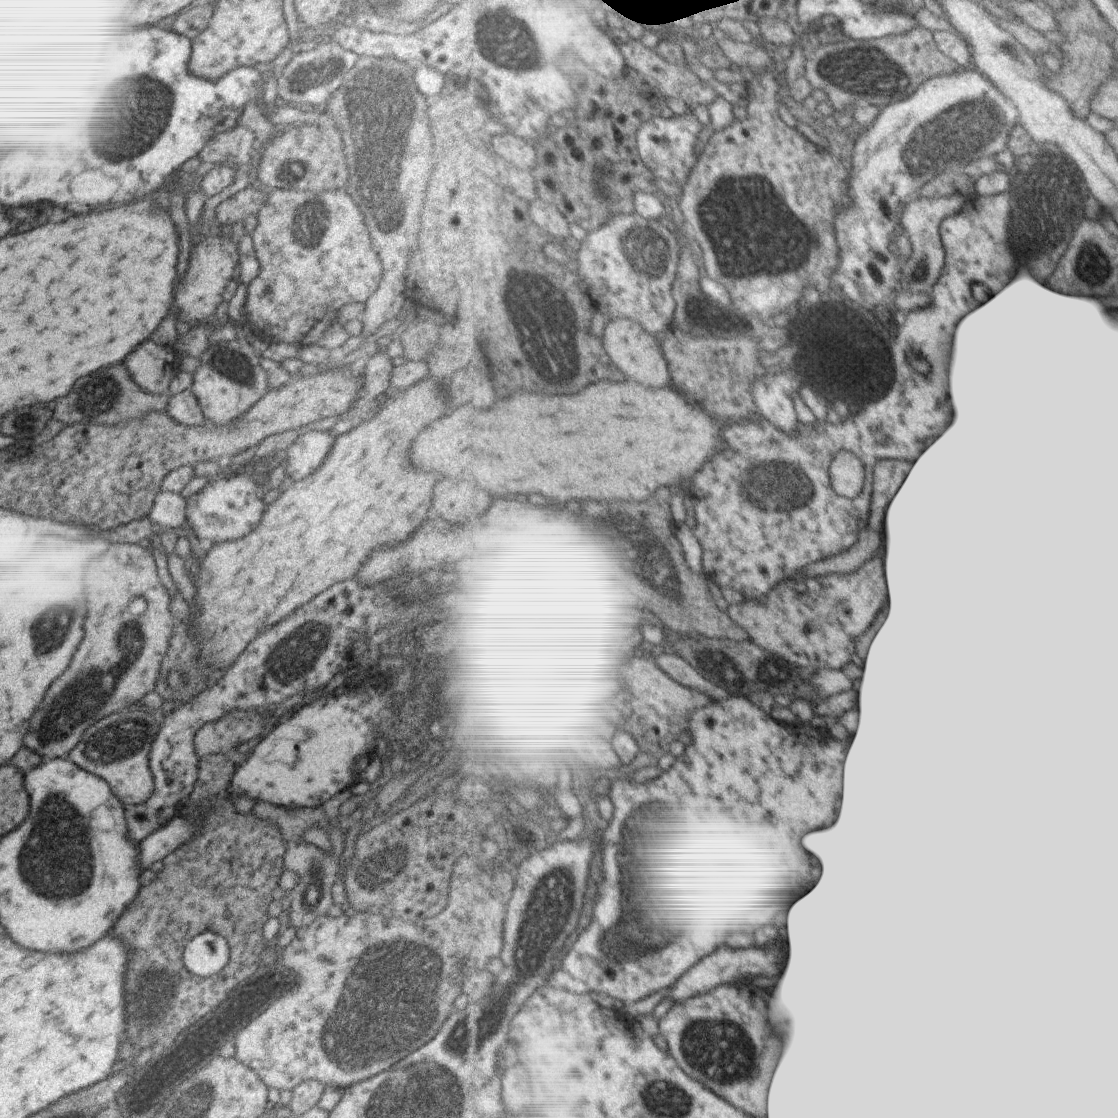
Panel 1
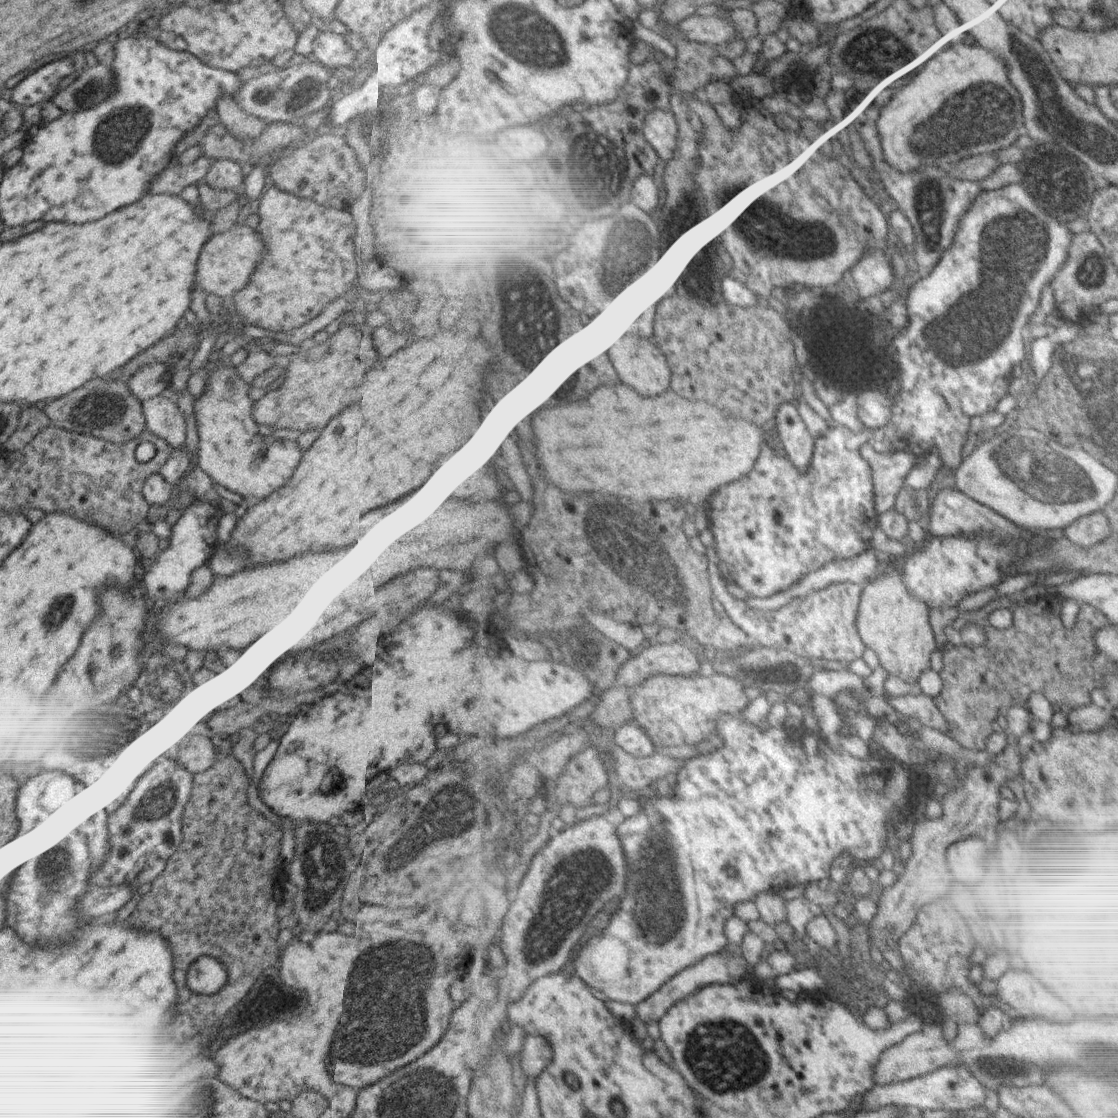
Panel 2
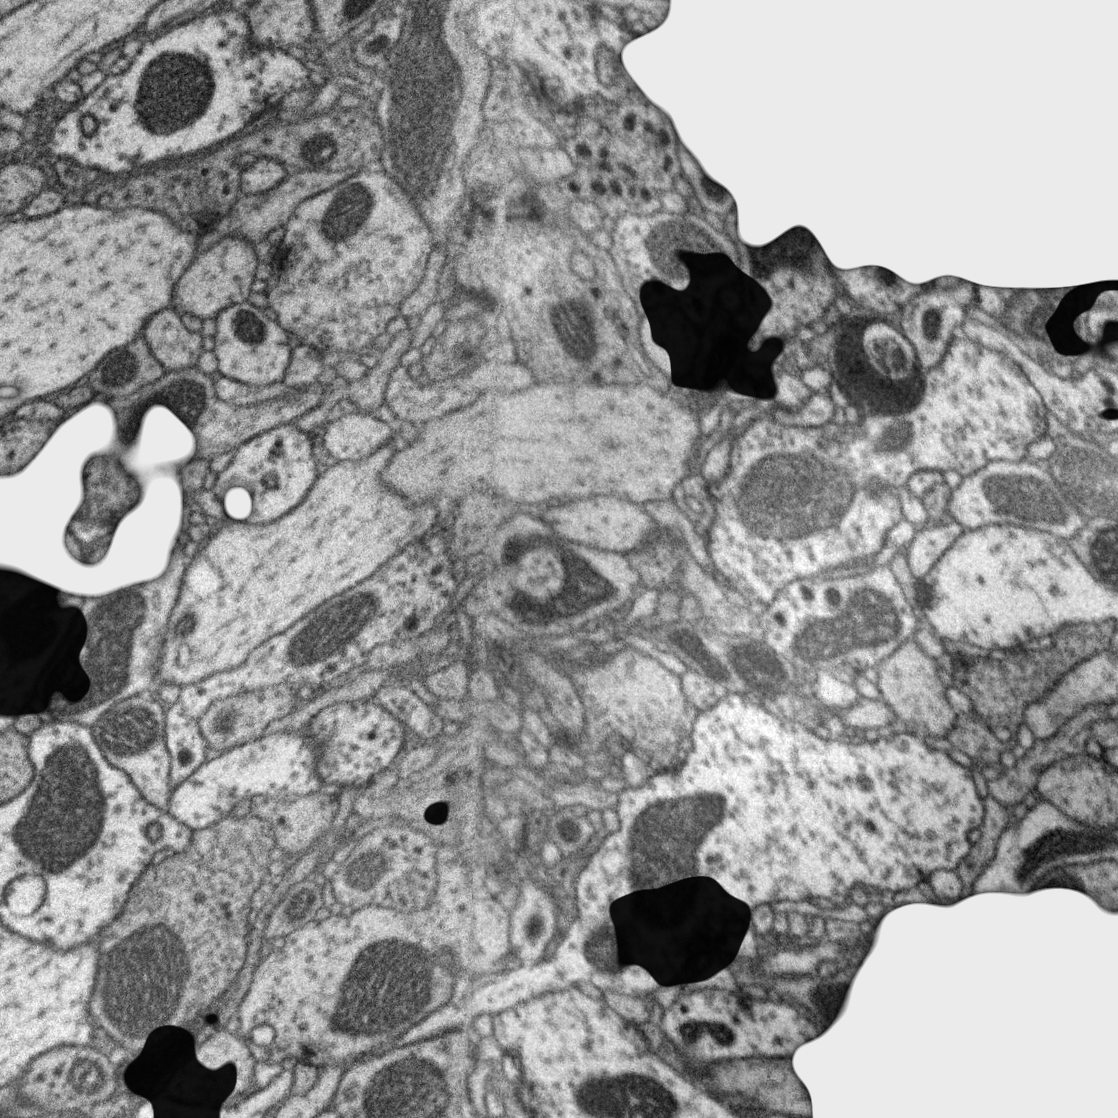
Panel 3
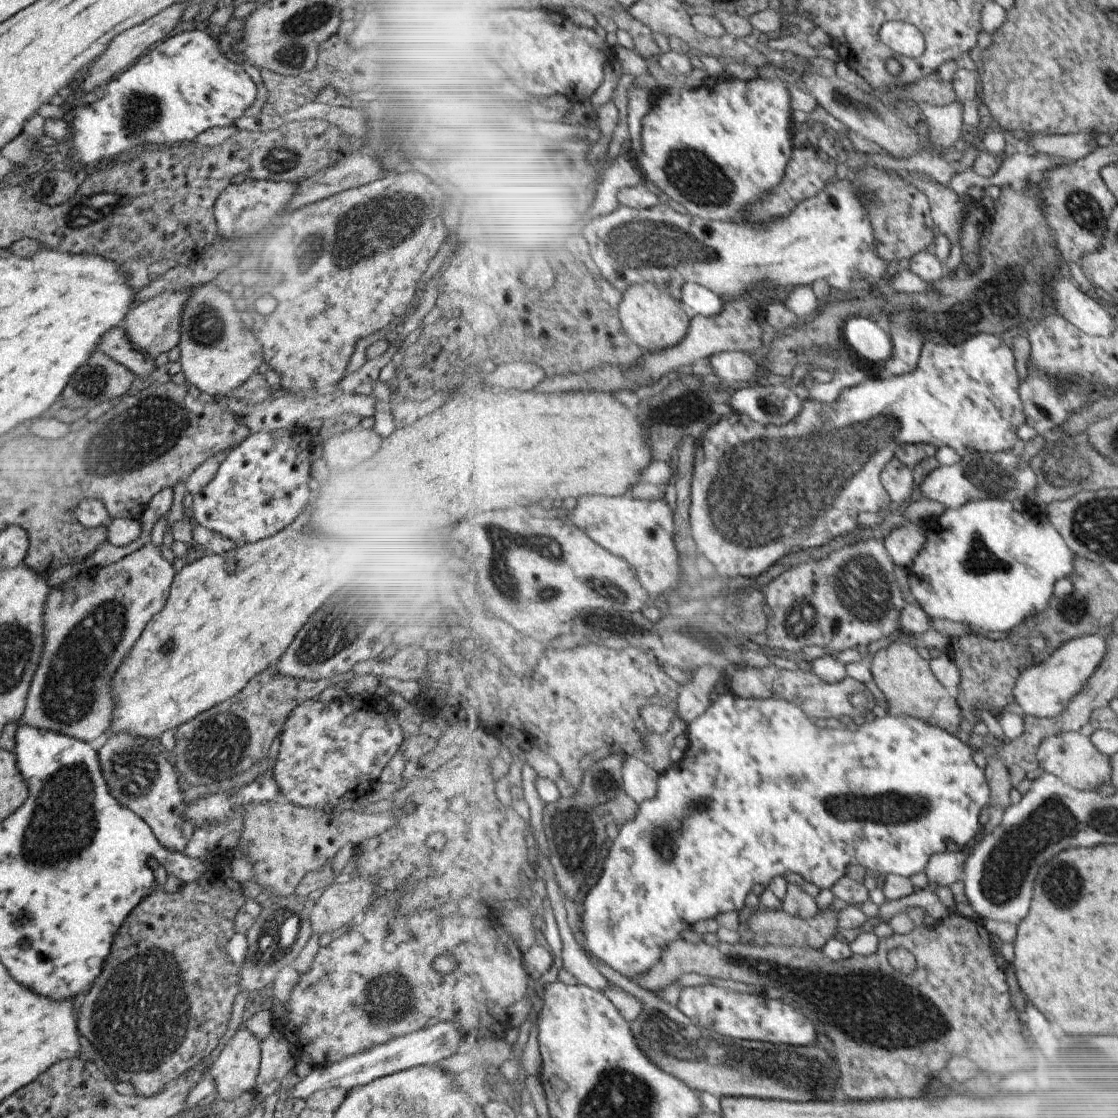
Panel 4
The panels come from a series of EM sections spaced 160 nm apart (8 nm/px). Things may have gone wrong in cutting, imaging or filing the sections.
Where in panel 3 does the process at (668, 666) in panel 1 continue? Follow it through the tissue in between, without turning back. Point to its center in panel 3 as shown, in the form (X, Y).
(705, 693)

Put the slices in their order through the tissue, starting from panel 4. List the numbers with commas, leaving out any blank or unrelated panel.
4, 3, 1, 2

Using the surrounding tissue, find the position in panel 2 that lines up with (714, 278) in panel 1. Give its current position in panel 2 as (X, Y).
(722, 274)

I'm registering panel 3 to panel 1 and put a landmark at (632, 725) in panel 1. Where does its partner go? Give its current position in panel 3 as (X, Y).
(639, 727)

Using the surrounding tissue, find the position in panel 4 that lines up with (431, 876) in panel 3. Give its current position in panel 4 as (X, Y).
(431, 884)

